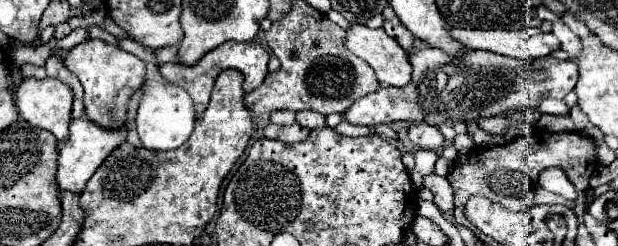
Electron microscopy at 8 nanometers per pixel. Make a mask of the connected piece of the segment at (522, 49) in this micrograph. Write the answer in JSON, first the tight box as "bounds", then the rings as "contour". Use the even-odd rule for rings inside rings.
{"bounds":[449,27,559,59],"contour":[[[527,27],[519,31],[505,29],[449,29],[453,39],[459,39],[467,49],[487,49],[493,53],[535,59],[545,57],[559,47],[559,39],[553,33],[543,33],[537,27]]]}

